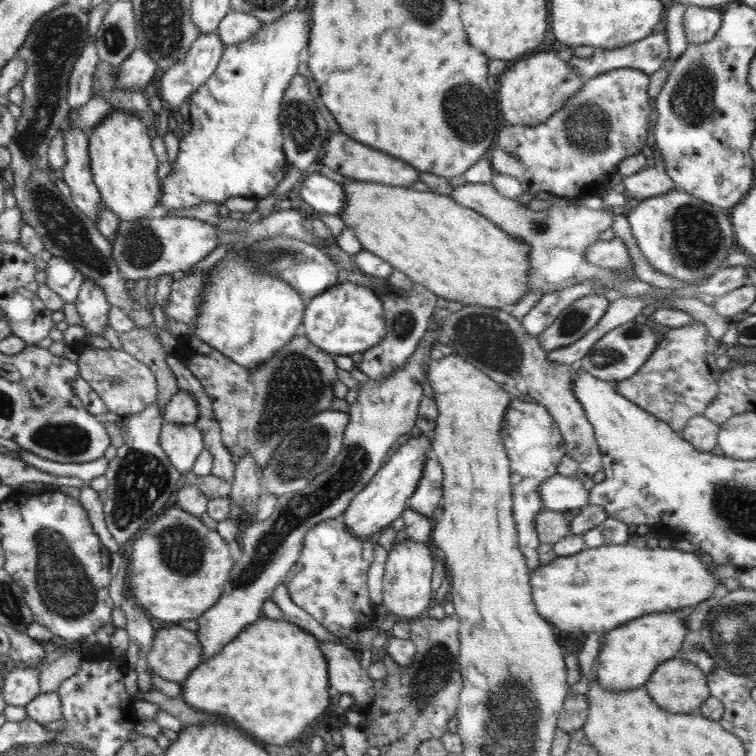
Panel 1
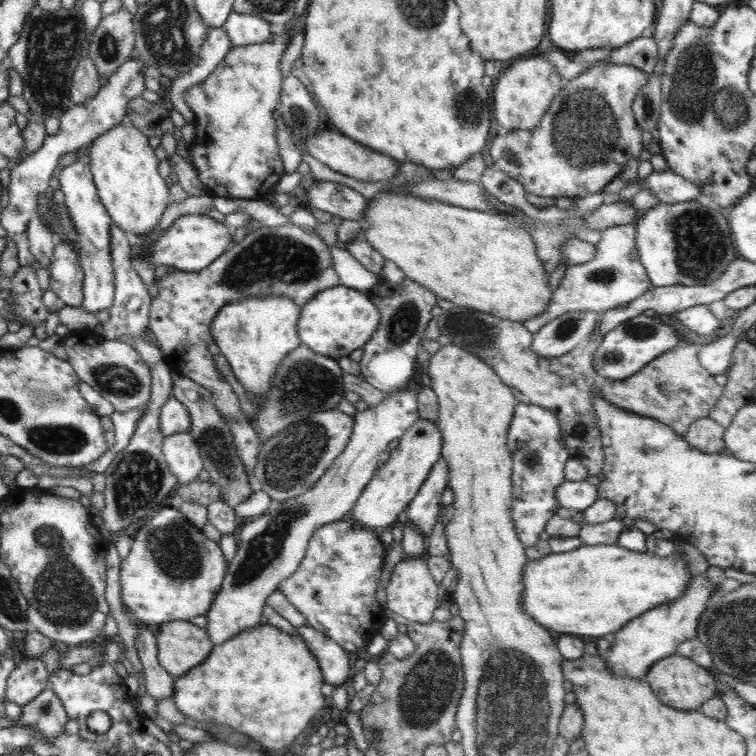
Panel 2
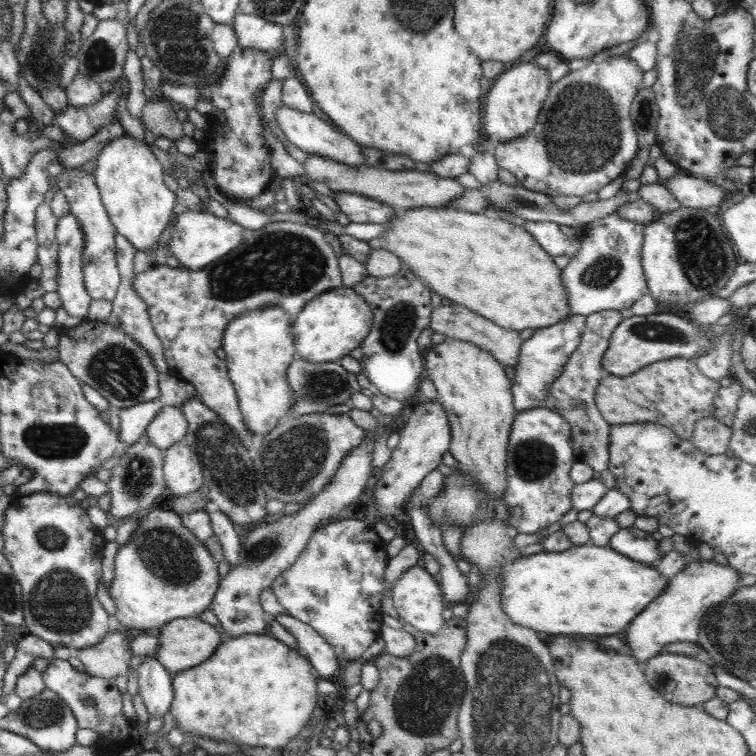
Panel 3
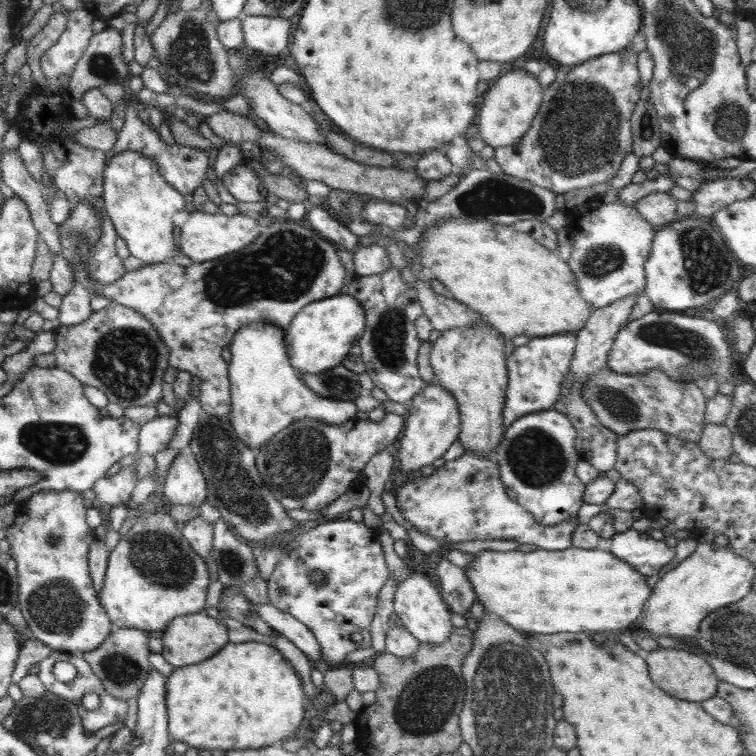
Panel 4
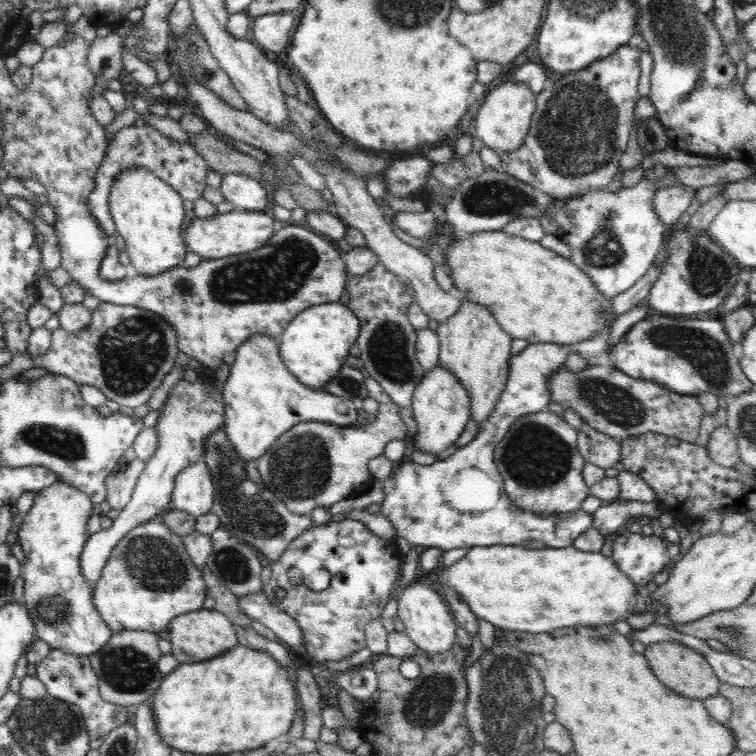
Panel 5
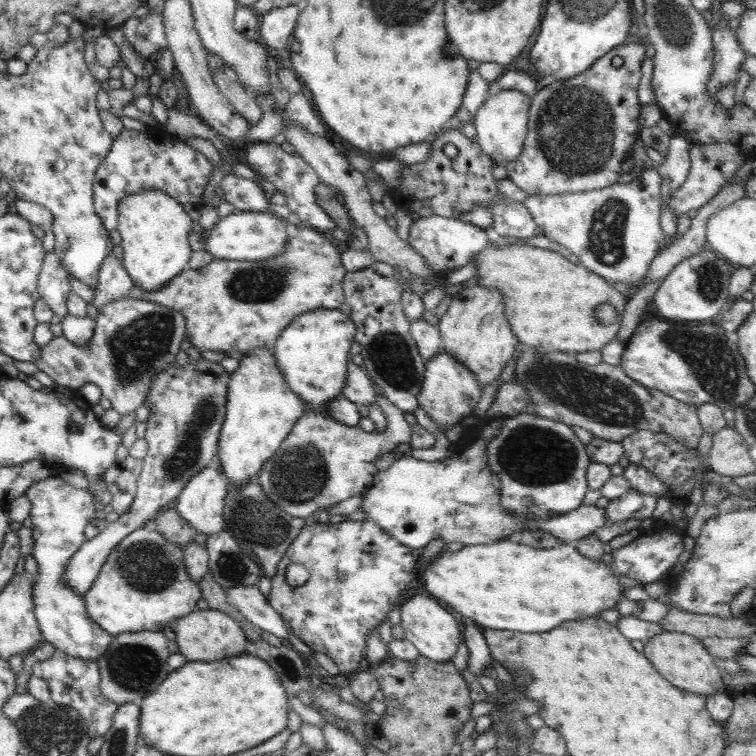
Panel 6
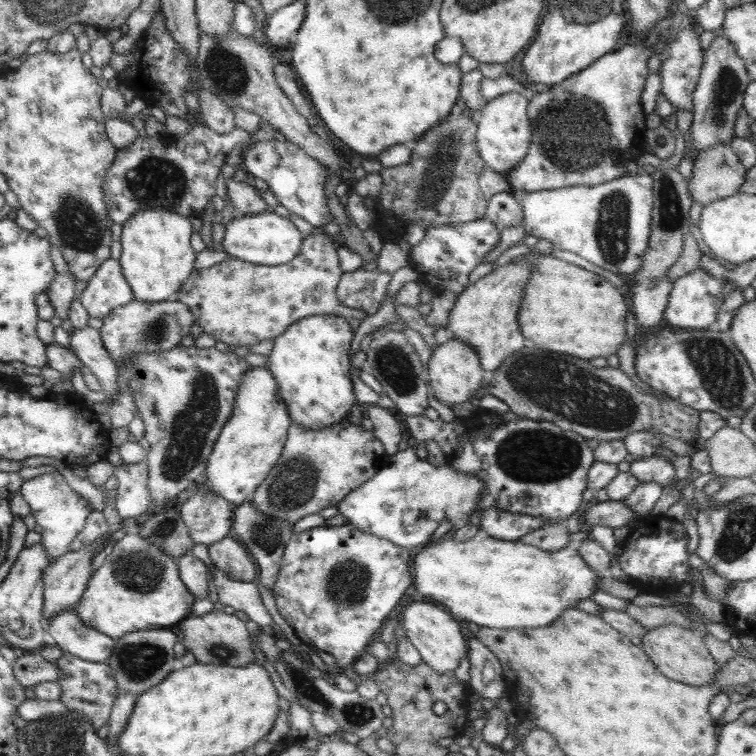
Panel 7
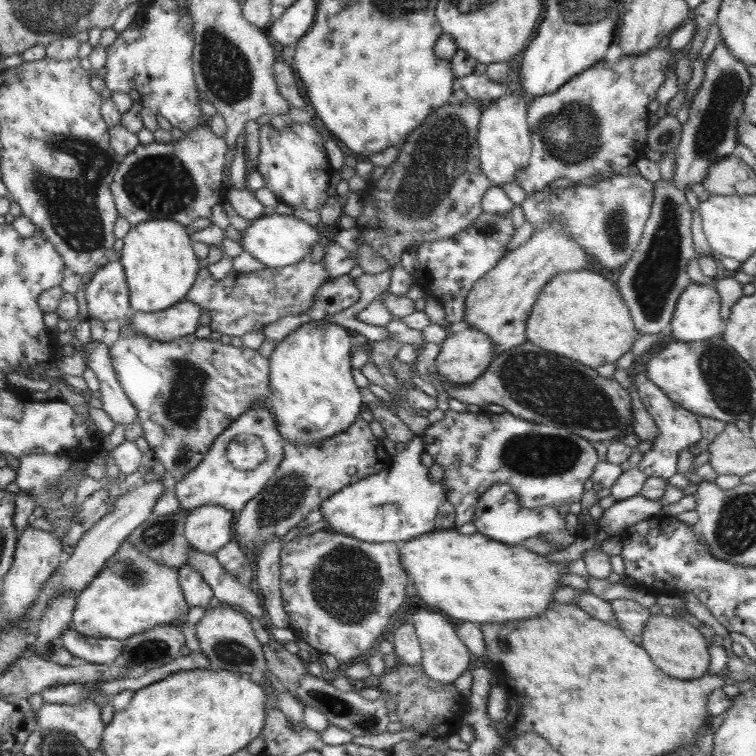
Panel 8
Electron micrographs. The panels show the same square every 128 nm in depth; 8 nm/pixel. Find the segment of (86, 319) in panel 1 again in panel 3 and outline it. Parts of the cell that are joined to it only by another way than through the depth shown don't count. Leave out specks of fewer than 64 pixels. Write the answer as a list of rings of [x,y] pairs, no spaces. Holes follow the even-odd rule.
[[[71,170],[61,174],[56,179],[59,190],[66,197],[69,213],[73,214],[80,223],[84,233],[84,250],[82,251],[83,281],[92,300],[110,300],[116,296],[120,284],[120,273],[115,257],[115,238],[117,235],[105,206],[95,179],[90,174],[82,174],[78,170]]]

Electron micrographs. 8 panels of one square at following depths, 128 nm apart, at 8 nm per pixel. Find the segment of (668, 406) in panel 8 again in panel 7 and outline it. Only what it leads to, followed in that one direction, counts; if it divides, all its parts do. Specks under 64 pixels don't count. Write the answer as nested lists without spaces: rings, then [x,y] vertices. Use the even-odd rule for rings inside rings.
[[[660,456],[635,460],[631,462],[629,471],[641,484],[657,482],[666,487],[675,482],[674,465],[670,460]]]

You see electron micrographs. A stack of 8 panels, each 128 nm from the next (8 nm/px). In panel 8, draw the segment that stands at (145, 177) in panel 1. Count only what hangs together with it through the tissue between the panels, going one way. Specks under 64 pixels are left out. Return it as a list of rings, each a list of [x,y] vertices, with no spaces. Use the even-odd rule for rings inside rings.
[[[168,219],[139,222],[132,225],[123,242],[121,256],[116,258],[124,267],[132,310],[145,313],[166,310],[185,298],[201,266],[183,224]]]

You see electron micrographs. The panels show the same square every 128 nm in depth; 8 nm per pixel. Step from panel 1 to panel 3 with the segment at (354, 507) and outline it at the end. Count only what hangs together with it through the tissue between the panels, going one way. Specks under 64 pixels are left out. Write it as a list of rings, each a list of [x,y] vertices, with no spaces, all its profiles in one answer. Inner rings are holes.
[[[436,400],[426,401],[412,408],[408,418],[404,419],[402,428],[398,430],[400,444],[392,450],[392,457],[380,468],[374,477],[373,500],[376,500],[382,517],[388,515],[401,517],[403,507],[410,498],[417,495],[420,482],[441,463],[442,457],[450,448],[450,423],[448,413]]]

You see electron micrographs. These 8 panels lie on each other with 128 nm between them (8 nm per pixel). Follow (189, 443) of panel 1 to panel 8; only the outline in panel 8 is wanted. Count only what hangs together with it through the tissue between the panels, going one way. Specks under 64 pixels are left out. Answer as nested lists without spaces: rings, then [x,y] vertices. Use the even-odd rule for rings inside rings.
[[[198,506],[185,512],[185,537],[193,548],[214,554],[234,538],[235,513],[222,506]]]

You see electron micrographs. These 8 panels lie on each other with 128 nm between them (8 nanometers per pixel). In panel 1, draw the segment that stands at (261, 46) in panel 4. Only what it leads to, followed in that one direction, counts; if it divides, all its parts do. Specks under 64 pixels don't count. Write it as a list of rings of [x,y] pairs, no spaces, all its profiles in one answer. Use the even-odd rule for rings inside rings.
[[[230,9],[216,32],[220,35],[220,41],[224,45],[232,45],[250,40],[262,28],[262,23],[251,14]]]

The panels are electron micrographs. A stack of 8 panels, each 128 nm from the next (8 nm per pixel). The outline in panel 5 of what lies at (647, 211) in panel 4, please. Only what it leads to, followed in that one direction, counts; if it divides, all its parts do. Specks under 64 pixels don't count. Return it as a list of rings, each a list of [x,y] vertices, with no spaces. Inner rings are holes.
[[[676,185],[674,188],[662,187],[654,193],[653,207],[658,218],[669,229],[676,227],[684,212],[691,208],[696,188]]]

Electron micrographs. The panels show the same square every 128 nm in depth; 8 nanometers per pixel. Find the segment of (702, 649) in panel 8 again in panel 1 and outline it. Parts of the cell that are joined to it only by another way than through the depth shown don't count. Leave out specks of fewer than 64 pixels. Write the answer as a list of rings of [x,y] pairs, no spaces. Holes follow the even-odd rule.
[[[681,655],[659,664],[644,687],[662,710],[674,714],[697,714],[702,703],[711,696],[707,676],[699,666],[686,661]]]

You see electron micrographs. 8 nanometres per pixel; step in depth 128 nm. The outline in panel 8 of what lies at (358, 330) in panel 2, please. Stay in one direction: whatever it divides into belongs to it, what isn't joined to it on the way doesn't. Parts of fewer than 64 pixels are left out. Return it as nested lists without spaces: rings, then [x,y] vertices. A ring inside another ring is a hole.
[[[305,320],[290,332],[269,357],[270,398],[267,401],[270,414],[276,423],[283,442],[292,446],[310,446],[342,434],[360,418],[363,401],[352,376],[351,352],[355,347],[355,335],[342,325],[328,321]]]

